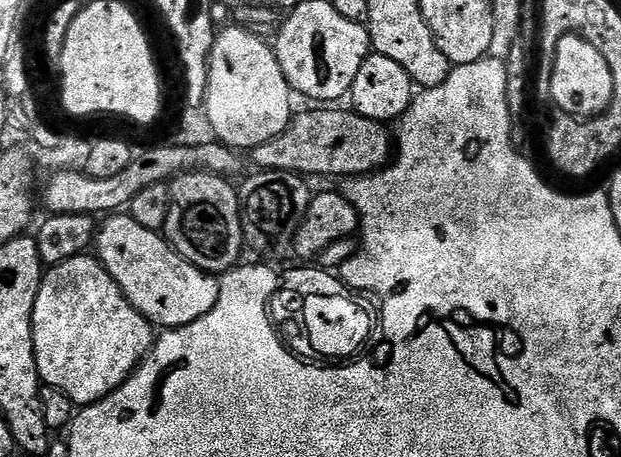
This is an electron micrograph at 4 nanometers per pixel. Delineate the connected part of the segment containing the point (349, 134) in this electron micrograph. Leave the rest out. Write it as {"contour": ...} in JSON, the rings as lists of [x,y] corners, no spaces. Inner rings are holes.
{"contour":[[[313,108],[295,113],[290,127],[280,136],[260,144],[252,151],[259,171],[286,170],[290,174],[373,174],[385,167],[392,158],[392,134],[381,122],[373,122],[354,113],[353,109]]]}

